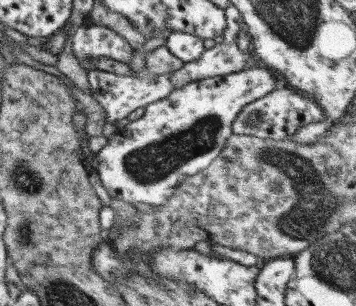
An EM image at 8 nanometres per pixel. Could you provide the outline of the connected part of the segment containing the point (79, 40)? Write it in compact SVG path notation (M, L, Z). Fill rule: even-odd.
M86 22L74 30L72 37L73 52L87 72L95 68L93 62L90 61L92 58L107 56L117 62L129 64L134 55L129 42L106 26Z

